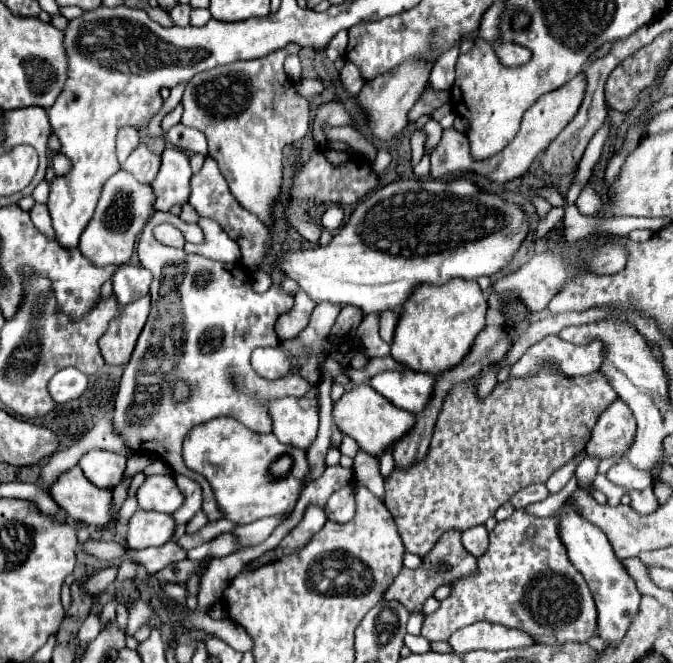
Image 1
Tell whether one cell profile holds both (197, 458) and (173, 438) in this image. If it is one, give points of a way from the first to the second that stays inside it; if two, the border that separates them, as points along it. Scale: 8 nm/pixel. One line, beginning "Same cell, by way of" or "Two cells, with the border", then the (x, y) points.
Two cells, with the border (218, 509), (209, 481), (204, 476), (193, 472), (185, 466), (182, 457), (182, 445), (185, 436), (198, 425), (218, 417), (233, 417), (236, 420)

